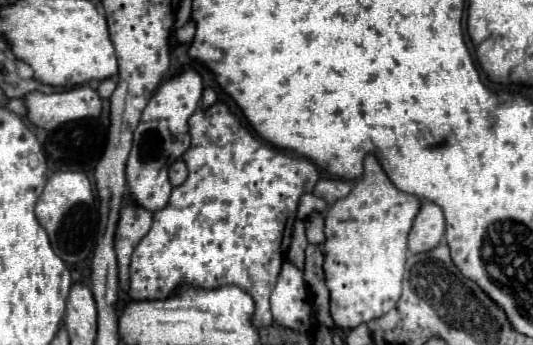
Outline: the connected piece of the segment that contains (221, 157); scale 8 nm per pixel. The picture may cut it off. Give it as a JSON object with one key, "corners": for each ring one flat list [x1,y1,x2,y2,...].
{"corners":[[216,103,210,109,198,109,190,117,190,135,192,143,182,155,188,167,188,179,172,189,168,205,154,213,150,231,138,243,130,263,128,293,134,301,146,301,168,299,182,283,202,289,236,285,254,299,254,327,268,327,272,325,268,299,290,247,298,201,304,193,312,193,318,171,312,161,280,151,248,133,224,103]]}

